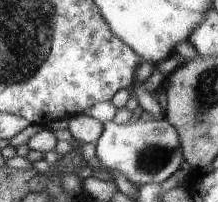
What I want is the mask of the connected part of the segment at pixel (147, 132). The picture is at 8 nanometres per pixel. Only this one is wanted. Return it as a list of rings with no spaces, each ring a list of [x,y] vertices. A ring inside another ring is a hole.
[[[136,114],[125,123],[110,121],[101,124],[102,131],[94,143],[96,157],[102,168],[120,171],[130,183],[144,185],[161,182],[178,170],[184,160],[177,131],[164,117],[144,122]]]

